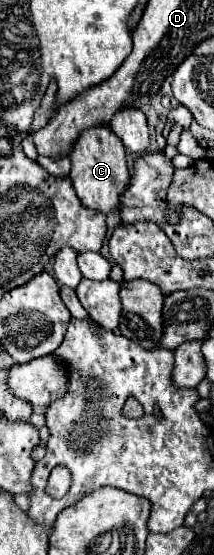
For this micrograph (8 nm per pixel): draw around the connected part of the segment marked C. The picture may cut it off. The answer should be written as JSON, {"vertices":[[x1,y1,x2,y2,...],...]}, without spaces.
{"vertices":[[91,127,83,131,79,141,75,143,71,155,71,171,69,179,77,191,81,203,89,209,101,211,105,215,119,211,119,197,129,187,129,169,125,159,125,147,121,139,109,127]]}

